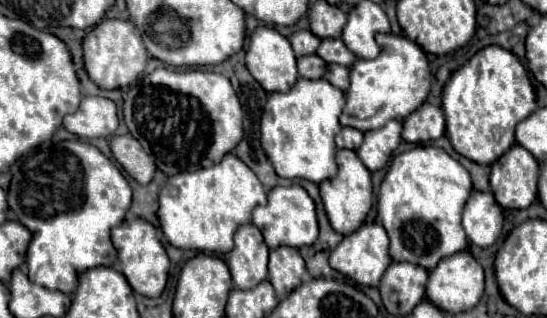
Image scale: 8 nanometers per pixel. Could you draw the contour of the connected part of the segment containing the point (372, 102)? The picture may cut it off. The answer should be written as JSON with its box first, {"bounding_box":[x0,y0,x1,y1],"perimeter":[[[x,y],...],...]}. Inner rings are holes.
{"bounding_box":[339,33,431,131],"perimeter":[[[379,33],[375,37],[381,53],[377,59],[357,59],[351,65],[351,87],[347,91],[347,103],[339,117],[341,125],[355,127],[359,131],[371,131],[383,127],[389,119],[403,121],[415,111],[429,95],[431,69],[425,51],[411,39],[393,33]]]}

